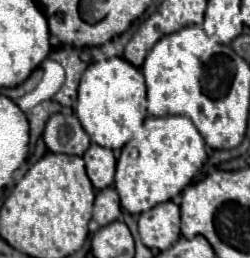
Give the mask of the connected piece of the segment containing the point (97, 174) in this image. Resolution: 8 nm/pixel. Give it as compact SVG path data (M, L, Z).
M92 144L82 158L86 162L88 178L90 178L90 182L94 184L96 190L102 190L102 188L108 188L108 186L114 184L116 158L114 158L112 150Z

